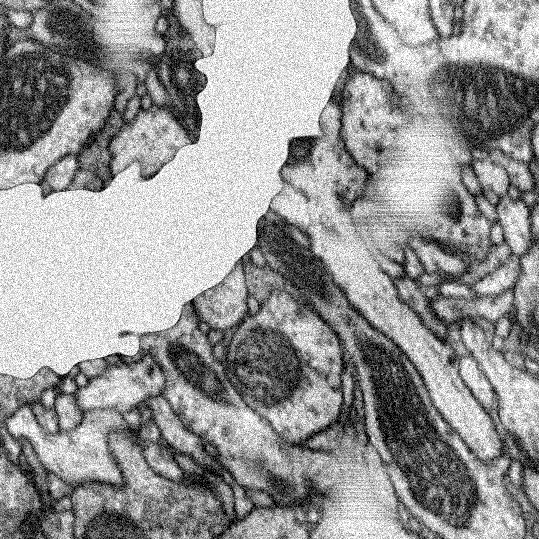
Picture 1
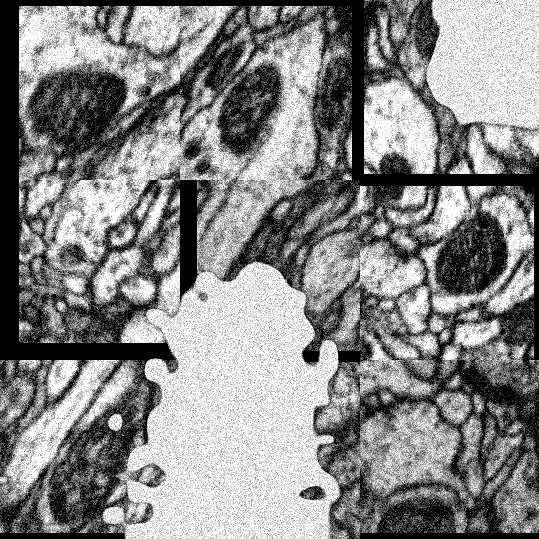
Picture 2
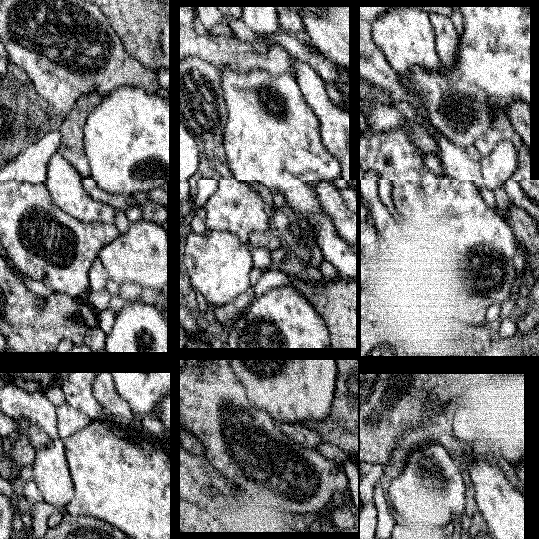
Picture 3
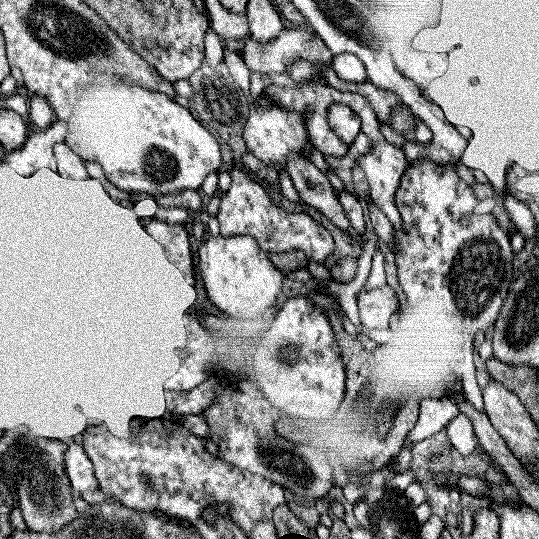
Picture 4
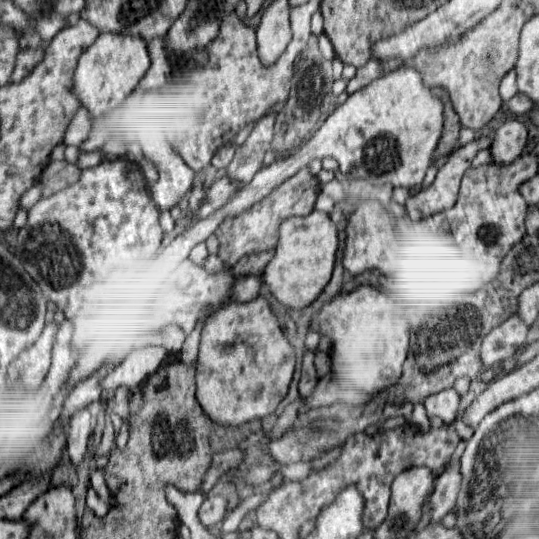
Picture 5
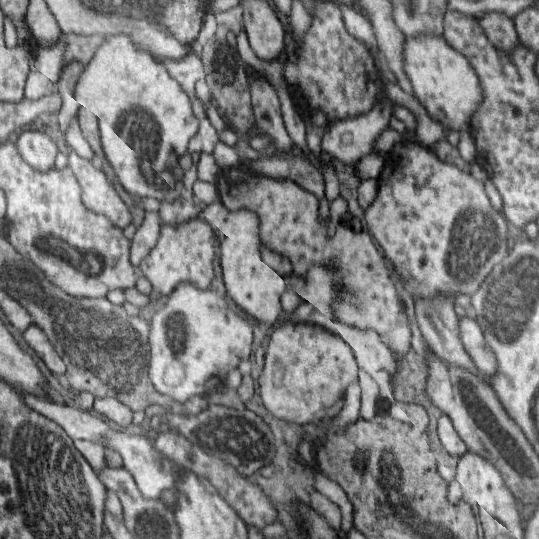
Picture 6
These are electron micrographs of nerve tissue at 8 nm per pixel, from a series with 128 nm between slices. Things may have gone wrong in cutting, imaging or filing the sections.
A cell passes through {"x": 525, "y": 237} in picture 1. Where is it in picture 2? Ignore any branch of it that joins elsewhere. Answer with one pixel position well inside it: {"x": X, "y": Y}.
{"x": 47, "y": 190}

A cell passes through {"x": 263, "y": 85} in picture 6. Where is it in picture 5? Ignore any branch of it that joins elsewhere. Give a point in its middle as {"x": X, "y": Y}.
{"x": 249, "y": 156}

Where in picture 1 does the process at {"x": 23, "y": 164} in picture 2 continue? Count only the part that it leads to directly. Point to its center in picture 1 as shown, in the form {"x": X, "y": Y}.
{"x": 520, "y": 176}

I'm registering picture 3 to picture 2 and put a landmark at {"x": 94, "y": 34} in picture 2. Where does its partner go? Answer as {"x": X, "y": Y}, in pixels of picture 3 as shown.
{"x": 460, "y": 42}

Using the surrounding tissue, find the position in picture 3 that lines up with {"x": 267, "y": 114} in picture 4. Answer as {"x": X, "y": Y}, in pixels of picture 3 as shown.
{"x": 257, "y": 115}

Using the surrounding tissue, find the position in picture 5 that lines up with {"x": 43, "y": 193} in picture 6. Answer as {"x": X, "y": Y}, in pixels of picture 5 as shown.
{"x": 494, "y": 183}

